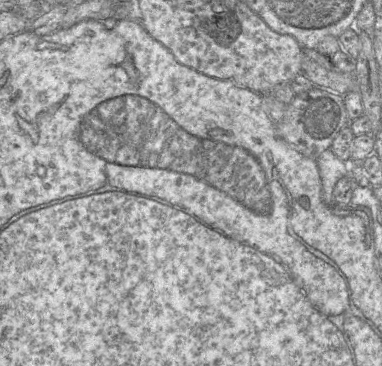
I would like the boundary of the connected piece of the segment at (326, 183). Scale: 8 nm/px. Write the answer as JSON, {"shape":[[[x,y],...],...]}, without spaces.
{"shape":[[[325,150],[316,160],[325,204],[333,204],[333,189],[337,181],[350,175],[350,164],[338,158],[332,150]]]}

